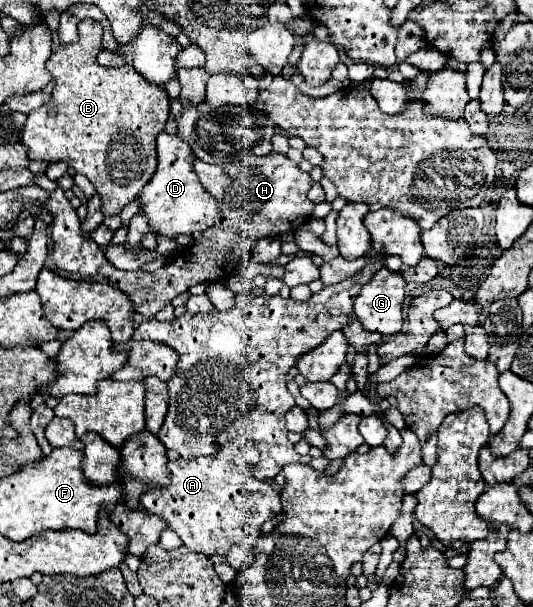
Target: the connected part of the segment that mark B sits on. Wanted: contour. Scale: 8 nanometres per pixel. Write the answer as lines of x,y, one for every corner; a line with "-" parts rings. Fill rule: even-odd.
84,19
78,27
76,43
60,43
54,47
50,59
46,61
46,69
52,73
54,89
52,101
32,111
22,129
22,143
28,147
30,159
40,161
66,161
78,173
86,175
94,185
96,193
102,197
104,213
120,213
124,205
128,205
144,183
154,175
158,167
156,157
156,137
164,131
164,123
170,115
170,99
162,87
150,85
142,75
132,67
102,67
96,61
96,55
102,51
102,25
94,19

